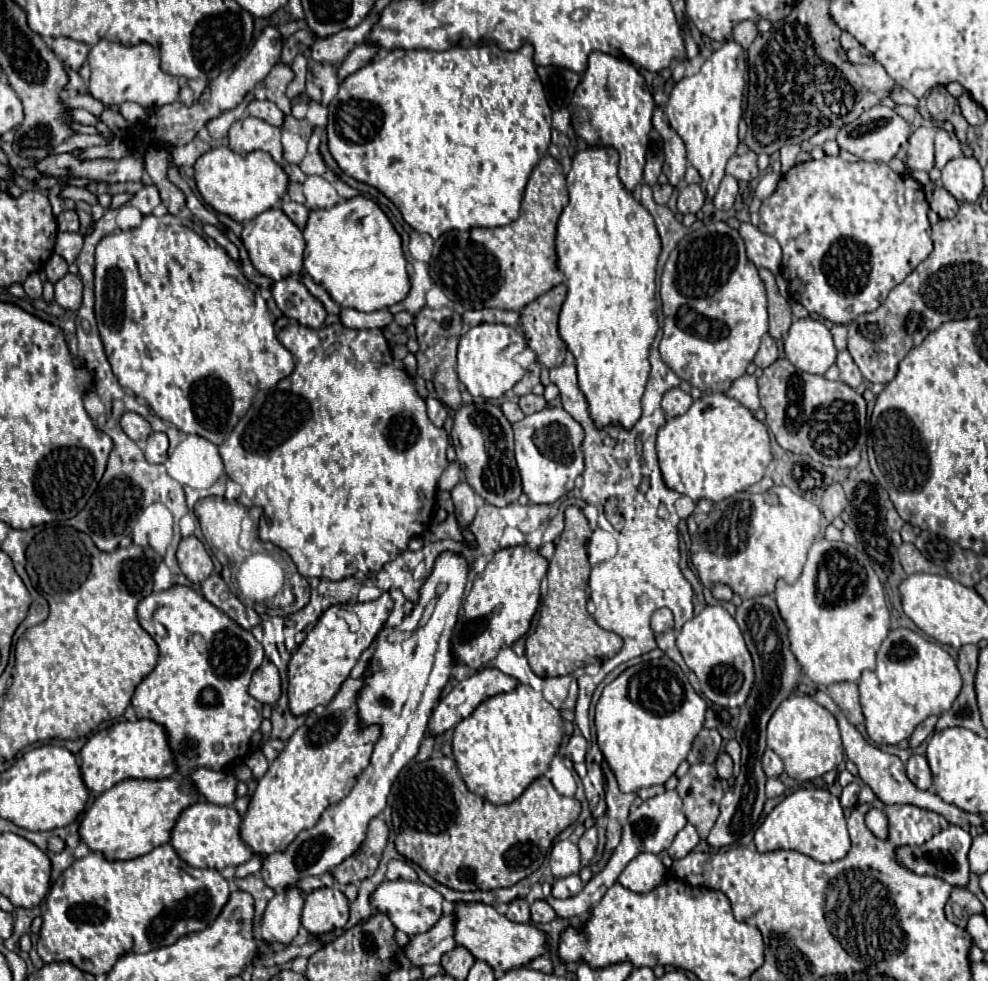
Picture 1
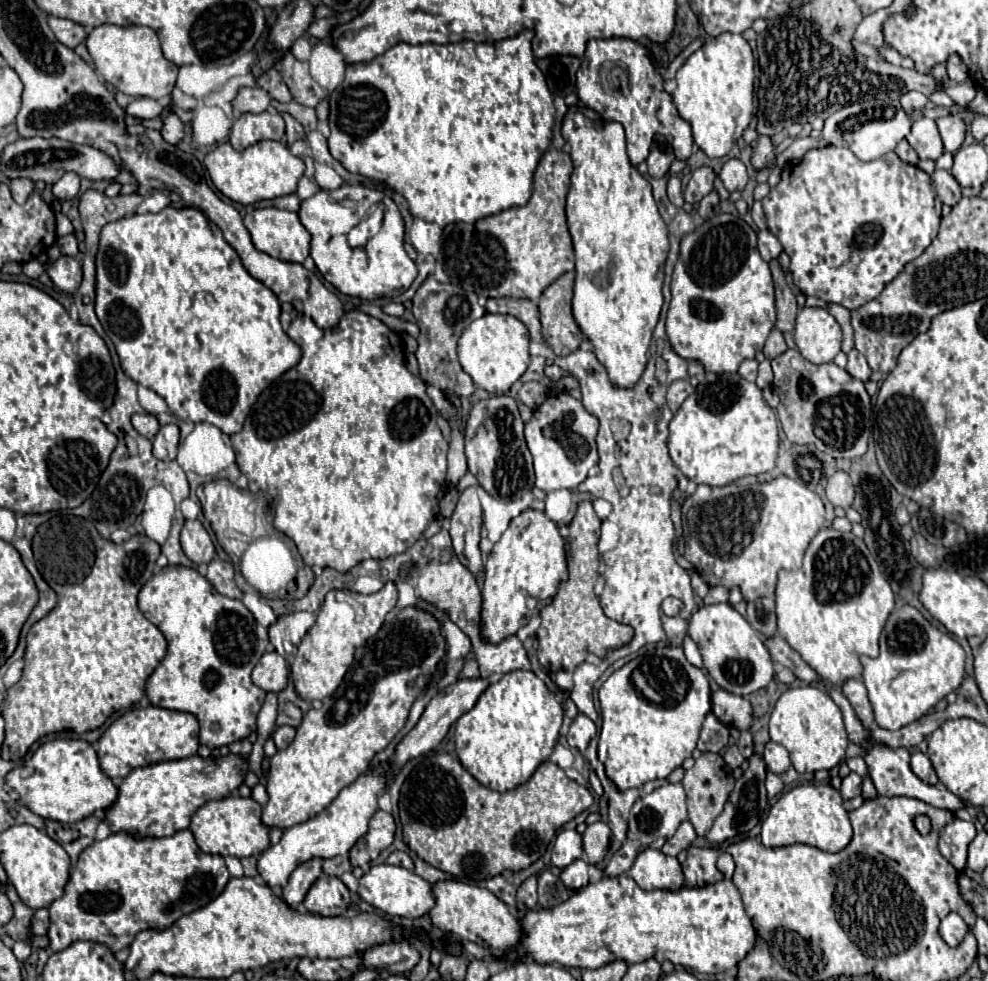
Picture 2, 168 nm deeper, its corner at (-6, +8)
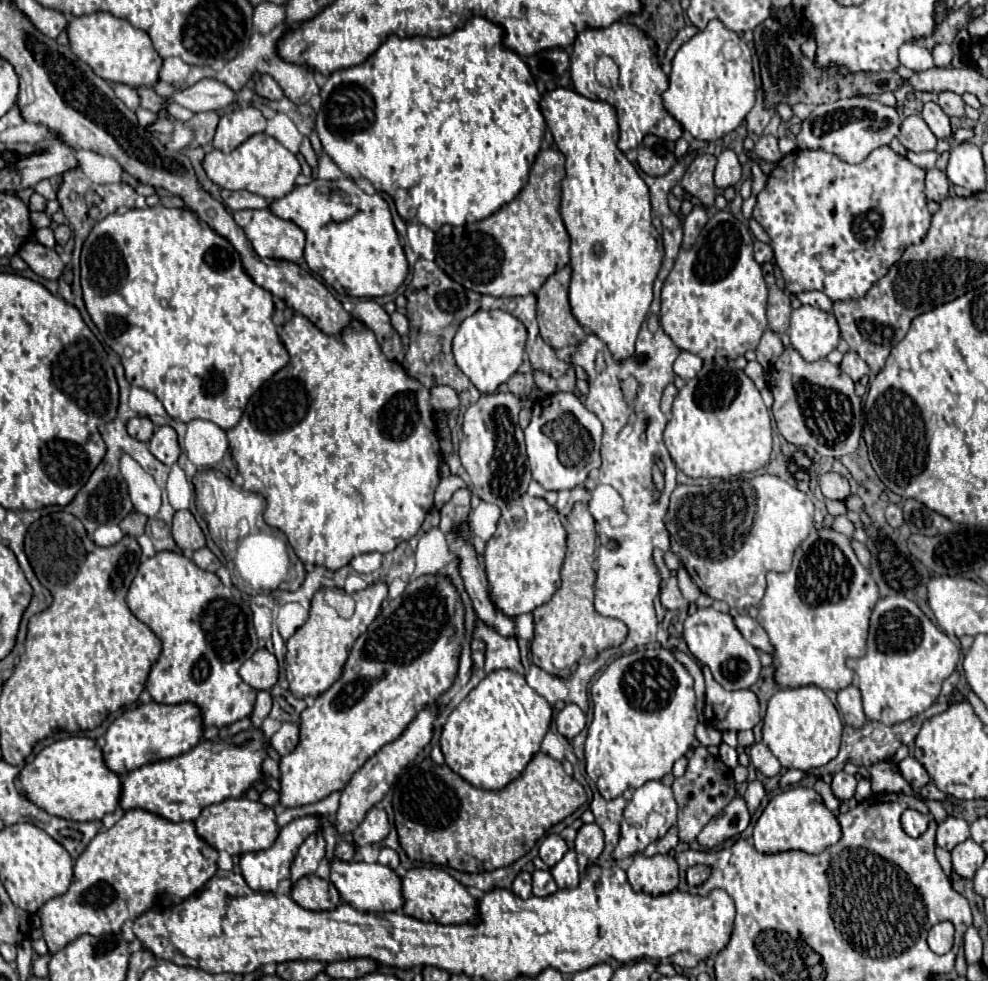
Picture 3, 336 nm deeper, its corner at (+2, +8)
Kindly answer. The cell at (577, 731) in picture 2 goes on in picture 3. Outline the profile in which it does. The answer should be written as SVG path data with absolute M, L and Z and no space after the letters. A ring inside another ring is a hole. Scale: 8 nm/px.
M566 703L566 707L562 711L558 711L558 715L556 715L558 733L570 741L584 729L584 725L586 725L586 715L574 703Z

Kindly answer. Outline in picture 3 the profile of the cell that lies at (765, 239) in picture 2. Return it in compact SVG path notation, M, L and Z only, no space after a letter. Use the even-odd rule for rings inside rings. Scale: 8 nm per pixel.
M754 241L754 257L756 257L756 261L762 265L762 263L766 263L766 261L772 261L774 251L772 251L772 247L770 247L768 243Z

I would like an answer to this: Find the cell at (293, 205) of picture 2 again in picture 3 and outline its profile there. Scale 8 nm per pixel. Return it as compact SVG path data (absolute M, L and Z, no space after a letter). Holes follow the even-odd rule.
M220 189L222 201L230 211L240 211L240 209L266 209L270 201L266 201L260 195L254 195L250 191L228 191Z

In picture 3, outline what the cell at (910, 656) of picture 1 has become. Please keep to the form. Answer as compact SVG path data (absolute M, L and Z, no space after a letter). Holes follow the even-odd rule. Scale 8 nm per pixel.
M888 595L882 597L872 609L866 655L862 659L848 659L846 665L858 675L858 689L862 691L866 717L892 725L912 719L938 699L942 681L956 669L958 657L958 647L920 611L912 599L906 599L904 595Z

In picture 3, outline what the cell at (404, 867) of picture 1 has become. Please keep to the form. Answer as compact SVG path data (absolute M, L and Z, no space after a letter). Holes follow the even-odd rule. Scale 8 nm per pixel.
M382 847L380 849L380 859L378 859L382 865L390 867L390 869L396 869L400 865L400 859L398 859L398 853L390 847Z

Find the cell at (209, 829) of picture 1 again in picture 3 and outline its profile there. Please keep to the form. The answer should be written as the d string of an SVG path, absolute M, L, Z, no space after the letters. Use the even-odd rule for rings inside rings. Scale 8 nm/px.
M248 797L226 799L222 803L210 805L200 813L200 817L194 823L202 839L206 839L214 849L226 851L230 855L242 855L248 851L268 849L276 841L280 831L274 809L268 805L262 805L260 801L250 801Z

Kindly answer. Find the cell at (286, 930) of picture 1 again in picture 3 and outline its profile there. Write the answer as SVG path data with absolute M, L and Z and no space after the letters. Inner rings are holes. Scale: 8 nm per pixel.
M320 831L312 833L298 849L298 855L292 863L290 869L290 879L292 883L296 883L300 877L304 877L306 873L316 873L318 863L324 859L324 837Z

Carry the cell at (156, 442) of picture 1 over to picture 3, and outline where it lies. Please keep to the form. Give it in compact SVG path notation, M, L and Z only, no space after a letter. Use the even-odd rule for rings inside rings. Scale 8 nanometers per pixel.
M168 425L158 427L154 431L154 437L148 443L148 449L156 459L160 459L166 465L174 465L180 457L180 447L178 447L178 437L176 431Z

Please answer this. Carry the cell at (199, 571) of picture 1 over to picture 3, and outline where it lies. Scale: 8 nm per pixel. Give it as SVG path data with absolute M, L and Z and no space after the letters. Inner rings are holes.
M176 511L174 523L172 523L172 535L180 549L196 551L206 545L204 533L190 511Z

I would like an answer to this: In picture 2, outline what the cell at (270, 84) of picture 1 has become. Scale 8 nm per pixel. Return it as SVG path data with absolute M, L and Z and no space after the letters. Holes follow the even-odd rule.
M274 67L260 75L258 85L260 85L262 89L266 89L266 91L272 95L272 99L276 99L276 101L280 101L280 103L290 103L290 101L292 101L292 95L290 95L290 91L288 91L282 75L280 75Z

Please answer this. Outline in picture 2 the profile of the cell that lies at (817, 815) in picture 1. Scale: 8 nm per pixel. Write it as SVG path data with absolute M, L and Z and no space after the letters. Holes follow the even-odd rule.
M798 785L792 791L784 793L774 807L770 809L766 821L762 823L762 843L766 847L782 847L804 843L818 847L828 853L842 851L852 839L852 825L848 811L838 789L832 785Z

